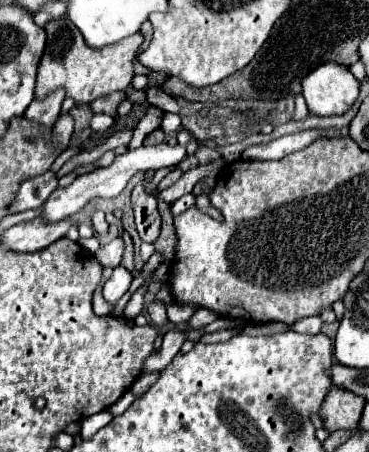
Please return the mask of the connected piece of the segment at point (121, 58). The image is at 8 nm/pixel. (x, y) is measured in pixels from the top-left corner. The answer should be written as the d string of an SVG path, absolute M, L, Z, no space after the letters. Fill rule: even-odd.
M58 19L58 21L48 23L46 25L46 49L38 65L36 99L42 101L48 95L52 95L56 89L64 89L66 97L74 99L76 105L88 105L98 97L106 97L116 91L126 91L134 77L132 61L142 41L144 41L142 35L134 33L110 47L92 49L92 47L86 47L80 31L68 19Z

